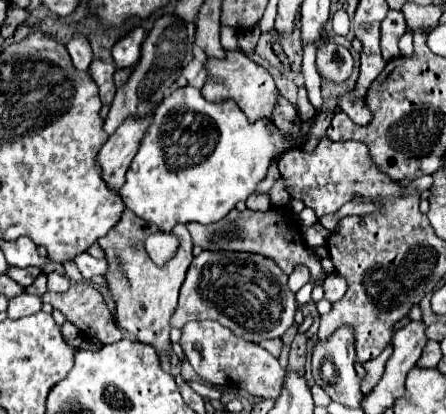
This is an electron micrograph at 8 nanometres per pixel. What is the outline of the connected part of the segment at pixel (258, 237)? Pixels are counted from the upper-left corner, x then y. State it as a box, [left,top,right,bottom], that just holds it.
[187,206,328,285]

